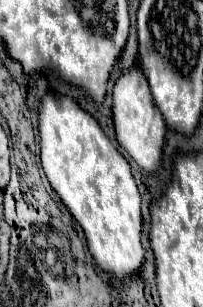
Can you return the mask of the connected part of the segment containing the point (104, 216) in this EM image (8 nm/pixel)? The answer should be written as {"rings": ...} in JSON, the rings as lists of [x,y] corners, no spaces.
{"rings":[[[47,94],[43,98],[39,108],[39,132],[43,172],[51,188],[83,228],[95,264],[123,282],[139,274],[145,262],[141,244],[141,196],[127,160],[105,136],[99,122],[67,96]]]}

